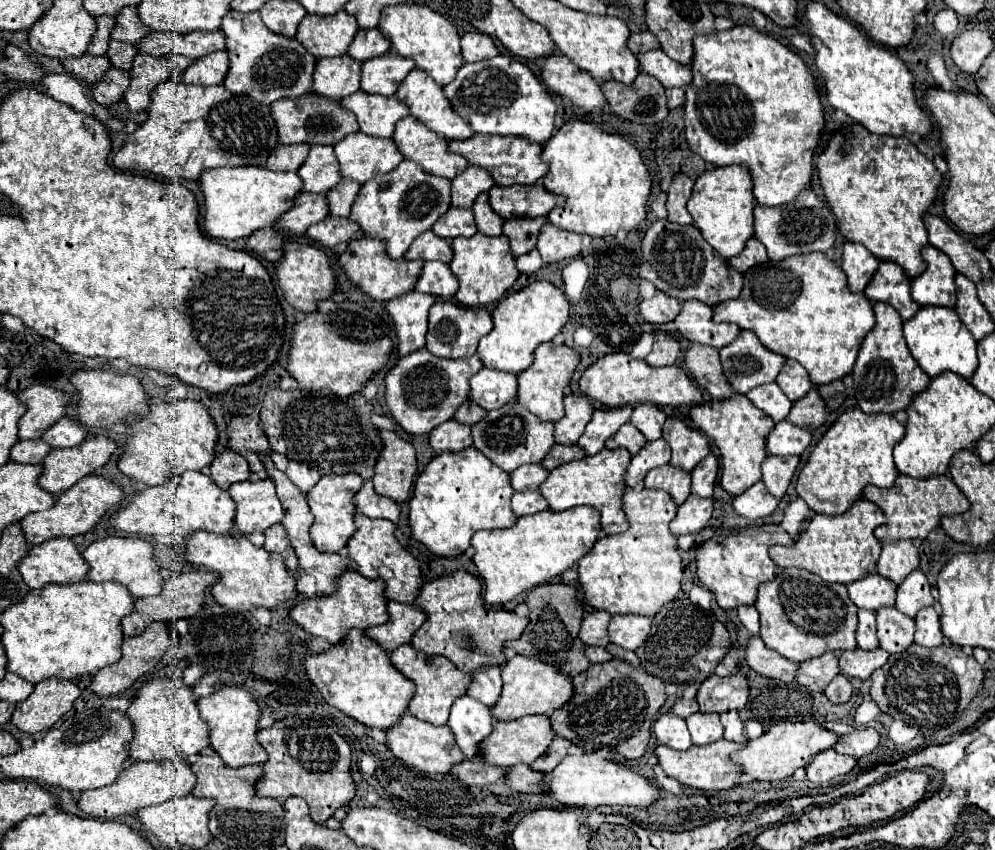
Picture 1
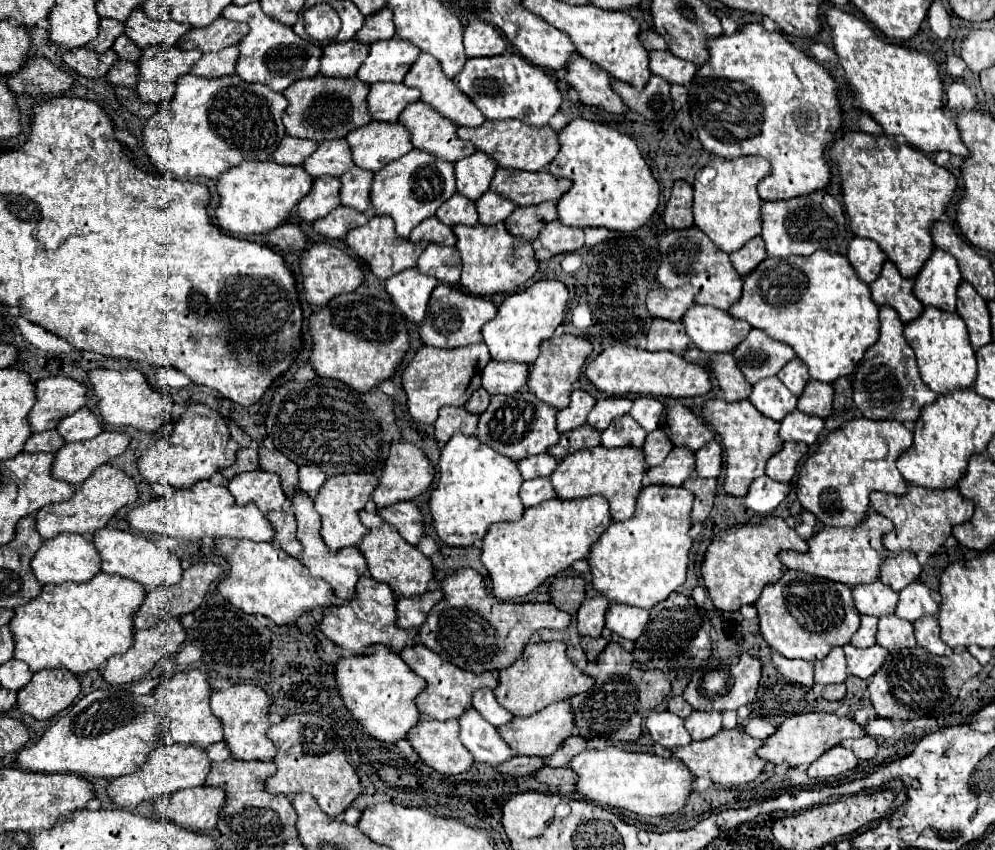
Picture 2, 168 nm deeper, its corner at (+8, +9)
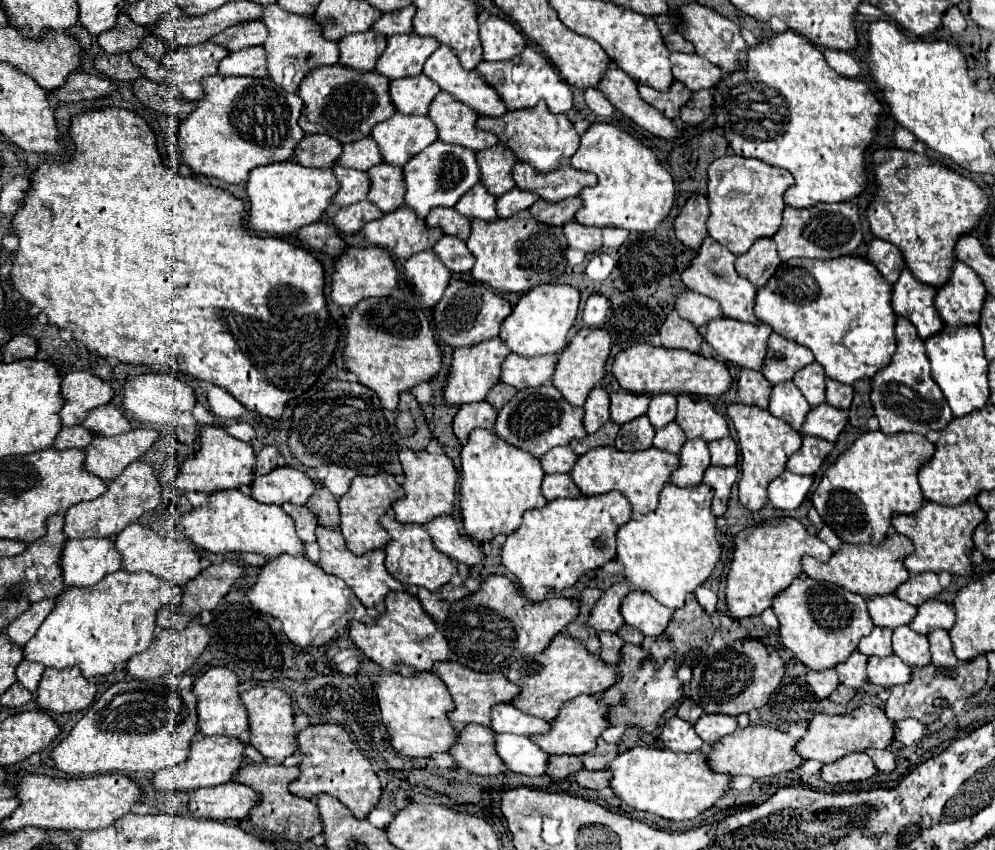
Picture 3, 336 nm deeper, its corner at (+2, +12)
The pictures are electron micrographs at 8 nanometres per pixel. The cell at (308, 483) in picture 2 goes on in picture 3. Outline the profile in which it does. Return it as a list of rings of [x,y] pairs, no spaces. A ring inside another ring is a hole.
[[[331,464],[329,474],[323,484],[331,490],[331,494],[335,498],[341,498],[345,492],[349,492],[349,484],[355,476],[357,476],[357,470],[353,470],[353,468],[343,468],[343,466]]]

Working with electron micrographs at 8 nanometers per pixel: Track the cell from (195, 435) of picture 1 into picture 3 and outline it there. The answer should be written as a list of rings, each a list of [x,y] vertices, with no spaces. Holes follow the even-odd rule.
[[[203,426],[201,428],[201,450],[189,456],[181,474],[175,480],[175,486],[181,494],[185,492],[221,492],[221,490],[239,490],[241,486],[253,484],[253,468],[255,468],[255,450],[251,444],[245,444],[227,434],[221,426]]]

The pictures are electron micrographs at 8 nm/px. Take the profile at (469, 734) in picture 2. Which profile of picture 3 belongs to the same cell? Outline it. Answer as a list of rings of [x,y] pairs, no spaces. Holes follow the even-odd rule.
[[[497,734],[497,752],[505,766],[517,774],[525,776],[545,776],[551,754],[543,752],[527,736]]]

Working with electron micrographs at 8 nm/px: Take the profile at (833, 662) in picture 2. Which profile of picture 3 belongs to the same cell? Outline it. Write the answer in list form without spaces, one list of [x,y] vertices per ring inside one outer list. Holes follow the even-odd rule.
[[[853,652],[847,662],[835,666],[841,684],[851,688],[861,688],[867,682],[867,656],[861,652]]]

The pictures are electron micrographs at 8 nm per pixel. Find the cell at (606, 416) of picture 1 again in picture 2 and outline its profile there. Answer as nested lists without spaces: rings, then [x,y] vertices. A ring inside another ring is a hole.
[[[629,397],[599,399],[595,403],[595,407],[591,409],[589,417],[587,417],[587,425],[595,427],[597,431],[605,431],[615,417],[629,413],[629,409],[631,409],[631,399]]]

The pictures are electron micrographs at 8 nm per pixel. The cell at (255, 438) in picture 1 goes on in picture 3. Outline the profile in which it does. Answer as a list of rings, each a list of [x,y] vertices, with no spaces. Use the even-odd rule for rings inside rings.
[[[317,484],[317,494],[307,502],[309,508],[313,508],[313,512],[317,512],[319,524],[321,526],[329,526],[339,530],[339,508],[337,508],[337,498],[321,484]]]

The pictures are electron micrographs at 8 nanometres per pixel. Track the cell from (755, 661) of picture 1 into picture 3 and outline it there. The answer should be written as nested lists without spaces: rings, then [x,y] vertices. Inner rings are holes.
[[[831,668],[827,672],[813,672],[809,670],[807,672],[807,682],[811,684],[813,692],[819,696],[819,698],[827,698],[837,686],[839,686],[839,680],[837,680],[837,672]]]

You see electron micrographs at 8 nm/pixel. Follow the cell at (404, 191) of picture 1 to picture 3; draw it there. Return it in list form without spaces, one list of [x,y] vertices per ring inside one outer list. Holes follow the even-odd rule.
[[[441,140],[427,146],[421,154],[413,156],[403,166],[403,172],[407,186],[405,204],[411,206],[421,218],[425,218],[435,206],[455,206],[459,198],[479,182],[481,176],[477,168],[477,150],[459,144],[445,144]]]

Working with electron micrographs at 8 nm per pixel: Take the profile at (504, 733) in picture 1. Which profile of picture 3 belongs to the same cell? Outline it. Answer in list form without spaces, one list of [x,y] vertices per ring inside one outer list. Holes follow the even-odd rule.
[[[579,696],[561,708],[557,720],[551,722],[551,732],[543,736],[533,736],[533,742],[537,742],[547,754],[581,756],[597,746],[597,738],[607,726],[609,726],[609,706],[599,696]]]

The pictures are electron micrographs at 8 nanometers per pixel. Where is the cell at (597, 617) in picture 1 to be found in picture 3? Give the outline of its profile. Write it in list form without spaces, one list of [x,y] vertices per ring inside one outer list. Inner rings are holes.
[[[627,582],[613,584],[609,590],[605,590],[603,596],[599,598],[599,602],[595,604],[593,612],[591,612],[589,626],[595,628],[597,632],[601,632],[601,630],[617,632],[625,624],[619,608],[621,608],[621,600],[627,596],[627,592],[629,592]]]

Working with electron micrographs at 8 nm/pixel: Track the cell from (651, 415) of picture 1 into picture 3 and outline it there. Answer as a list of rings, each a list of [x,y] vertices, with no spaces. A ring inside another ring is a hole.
[[[655,394],[651,398],[647,416],[649,416],[651,424],[655,426],[655,430],[667,426],[677,416],[677,398],[673,394]]]

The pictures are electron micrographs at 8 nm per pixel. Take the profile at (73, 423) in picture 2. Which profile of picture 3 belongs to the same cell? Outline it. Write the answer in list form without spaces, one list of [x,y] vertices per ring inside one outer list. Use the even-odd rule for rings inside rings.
[[[105,404],[105,406],[91,410],[83,426],[99,436],[119,436],[133,428],[131,422],[125,418],[125,414],[113,404]]]

